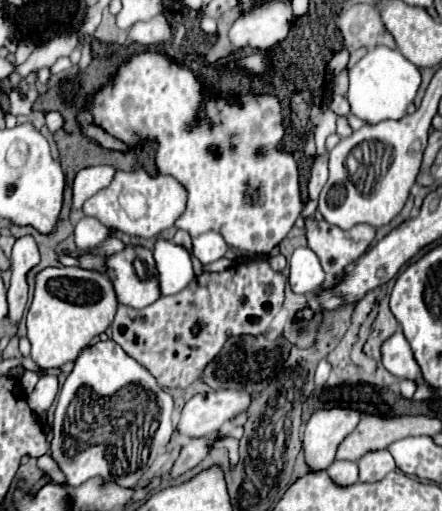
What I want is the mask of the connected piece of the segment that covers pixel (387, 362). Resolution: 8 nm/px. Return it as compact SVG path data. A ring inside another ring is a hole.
M396 331L392 337L388 337L382 343L382 365L400 379L418 379L418 385L422 385L420 369L414 361L412 349L406 343L406 337L402 331Z

